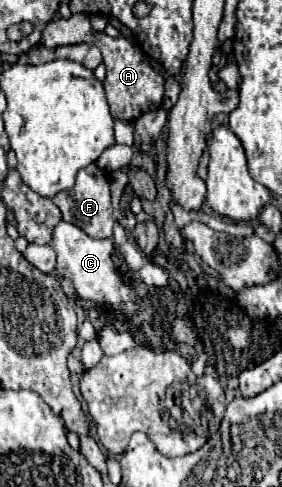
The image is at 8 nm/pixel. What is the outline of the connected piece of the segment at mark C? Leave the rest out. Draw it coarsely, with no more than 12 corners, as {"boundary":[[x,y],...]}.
{"boundary":[[59,221],[55,271],[79,297],[139,309],[117,273],[111,239]]}

